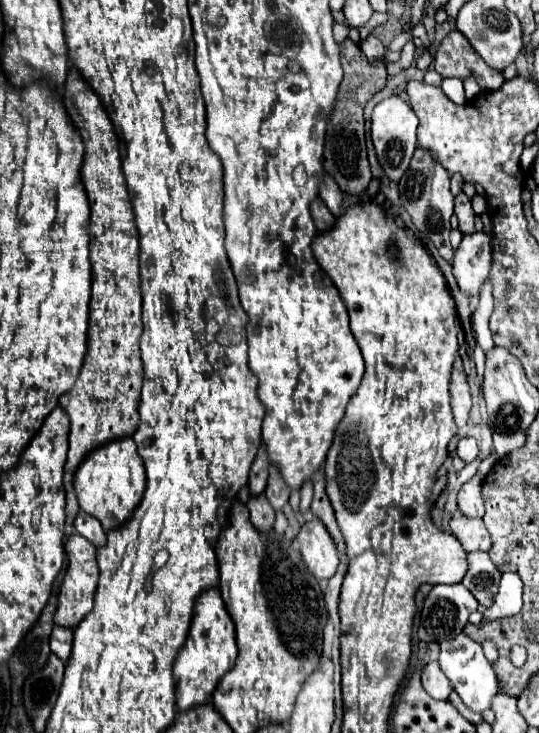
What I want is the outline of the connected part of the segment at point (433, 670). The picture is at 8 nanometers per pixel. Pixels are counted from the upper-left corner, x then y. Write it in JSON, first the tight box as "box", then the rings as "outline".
{"box":[422,662,452,700],"outline":[[[428,662],[424,666],[424,672],[422,672],[422,684],[424,684],[424,690],[436,698],[436,700],[448,700],[450,692],[452,692],[452,686],[450,686],[450,680],[442,674],[438,662]]]}

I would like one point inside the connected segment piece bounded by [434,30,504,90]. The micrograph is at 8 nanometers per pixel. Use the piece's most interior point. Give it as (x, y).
(455, 58)

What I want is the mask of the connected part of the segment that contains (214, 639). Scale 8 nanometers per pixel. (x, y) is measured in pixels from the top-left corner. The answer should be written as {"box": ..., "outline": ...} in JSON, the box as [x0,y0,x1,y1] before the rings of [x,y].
{"box":[174,588,236,710],"outline":[[[218,588],[206,590],[200,594],[194,604],[194,616],[190,624],[188,638],[180,652],[174,658],[174,682],[176,682],[176,706],[178,710],[188,710],[196,704],[206,704],[212,698],[212,692],[218,680],[234,666],[236,660],[236,636],[234,622],[226,612],[224,600],[220,598]]]}

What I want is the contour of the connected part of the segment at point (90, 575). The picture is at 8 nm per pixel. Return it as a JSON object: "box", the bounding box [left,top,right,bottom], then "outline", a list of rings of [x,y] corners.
{"box":[54,534,98,628],"outline":[[[72,534],[66,540],[66,554],[68,554],[68,570],[66,578],[60,590],[60,606],[54,614],[54,624],[56,626],[66,626],[66,628],[76,628],[82,618],[92,610],[94,602],[94,592],[98,584],[98,564],[96,564],[96,548],[92,542],[82,538],[80,534]]]}

